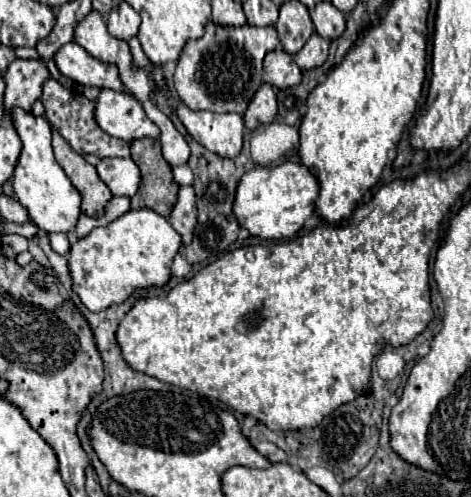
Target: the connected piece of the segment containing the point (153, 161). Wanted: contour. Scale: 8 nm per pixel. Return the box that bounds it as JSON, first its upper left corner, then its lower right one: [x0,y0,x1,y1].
[132,138,178,216]

